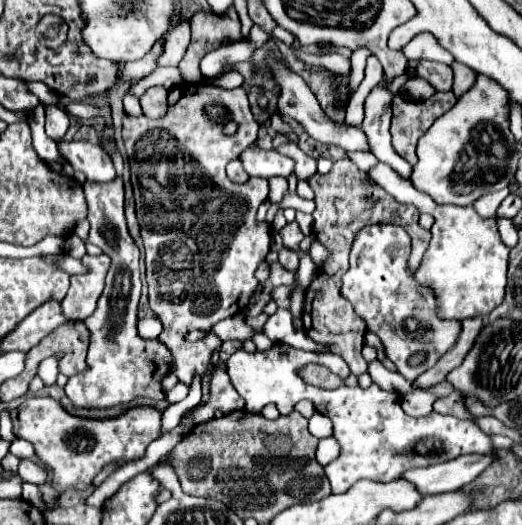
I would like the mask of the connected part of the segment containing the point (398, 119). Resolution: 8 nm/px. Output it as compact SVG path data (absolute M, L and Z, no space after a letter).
M451 92L433 94L425 102L407 102L403 96L395 96L393 100L393 120L391 120L391 136L393 148L399 156L403 156L409 164L417 162L415 146L417 140L429 130L429 126L445 114L457 100Z

